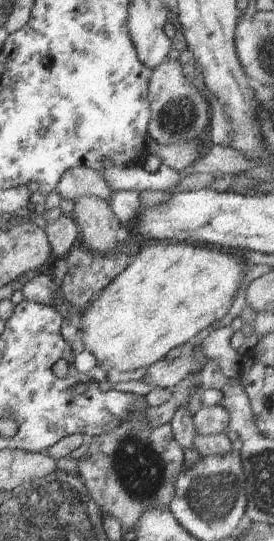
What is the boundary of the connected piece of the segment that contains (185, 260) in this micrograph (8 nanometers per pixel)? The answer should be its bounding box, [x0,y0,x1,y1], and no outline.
[78,242,248,372]

